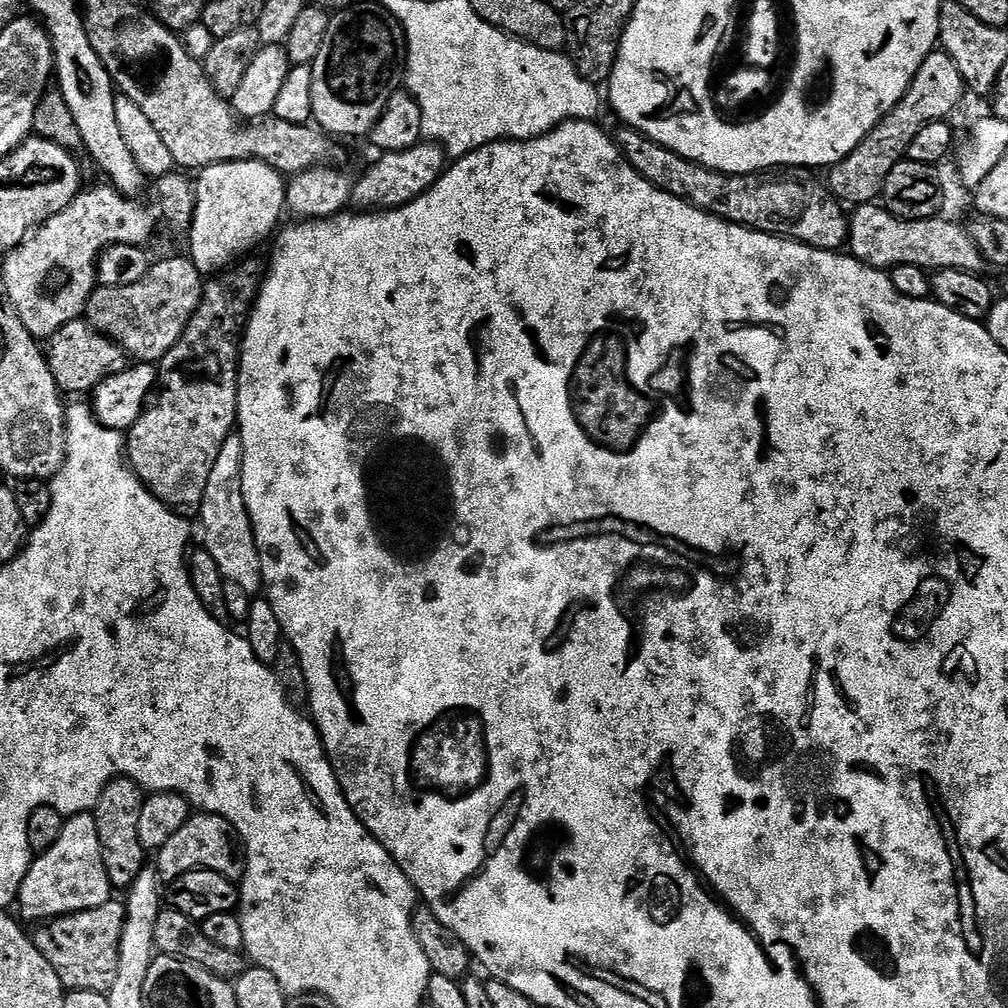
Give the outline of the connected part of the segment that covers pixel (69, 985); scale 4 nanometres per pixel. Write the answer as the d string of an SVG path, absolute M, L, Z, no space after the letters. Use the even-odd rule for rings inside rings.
M113 898L102 906L60 916L37 927L40 929L34 932L38 950L46 962L54 966L54 974L58 974L65 989L74 992L94 990L107 994L110 986L114 986L114 978L118 978L118 954L128 913L127 907L121 901L119 904L118 900Z

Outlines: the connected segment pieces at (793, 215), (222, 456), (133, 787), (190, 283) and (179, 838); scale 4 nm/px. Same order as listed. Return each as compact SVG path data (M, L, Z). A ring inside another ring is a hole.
M624 126L619 130L621 132L615 133L614 139L620 146L624 161L638 170L646 182L666 190L666 194L674 194L674 198L682 198L690 206L732 224L741 224L744 228L753 228L771 236L783 236L785 240L796 240L818 250L835 252L847 245L849 213L845 205L832 195L827 183L816 177L819 175L815 171L774 168L731 176L729 172L715 172L712 168L682 158L634 128Z
M233 434L218 453L214 470L210 470L210 479L206 482L206 498L202 498L198 519L204 523L204 540L208 543L205 544L206 551L210 558L214 558L214 562L218 562L218 570L222 570L225 581L234 586L242 586L246 593L256 594L256 591L261 591L264 575L260 569L254 526L250 522L246 498L242 494L243 461L244 447L239 435Z
M119 776L111 780L102 790L102 798L97 802L94 812L98 826L98 838L102 846L102 862L106 866L106 874L110 878L113 889L127 890L138 878L138 874L146 867L146 853L138 838L138 818L142 814L142 806L146 799L145 789Z
M187 255L172 256L161 264L153 263L147 278L142 282L134 282L134 286L97 287L88 300L86 319L93 328L128 353L133 361L159 362L176 345L178 338L182 338L194 310L198 310L200 299L204 297L205 283L205 277L200 275L191 258Z
M200 812L189 815L186 826L176 831L162 846L155 857L154 867L165 885L172 885L187 872L217 872L228 880L240 882L244 879L246 853L236 835L236 827L225 816L216 816L213 812Z

